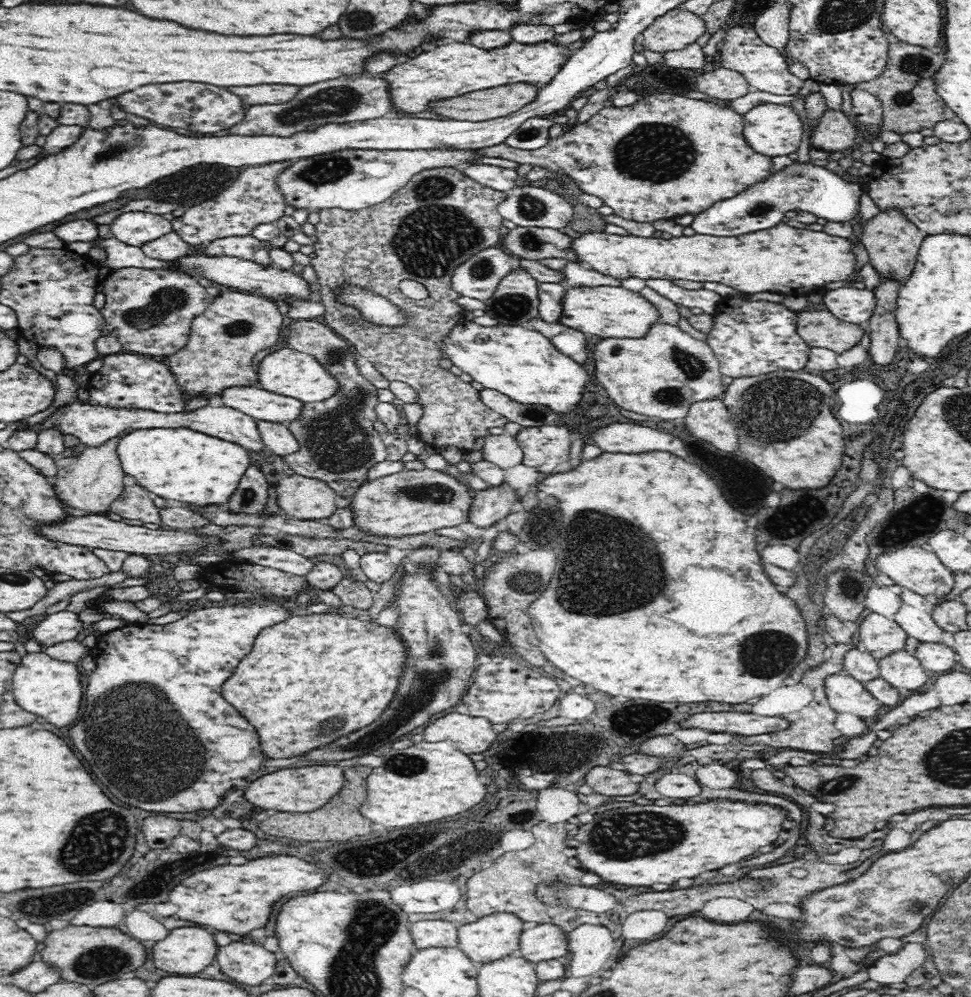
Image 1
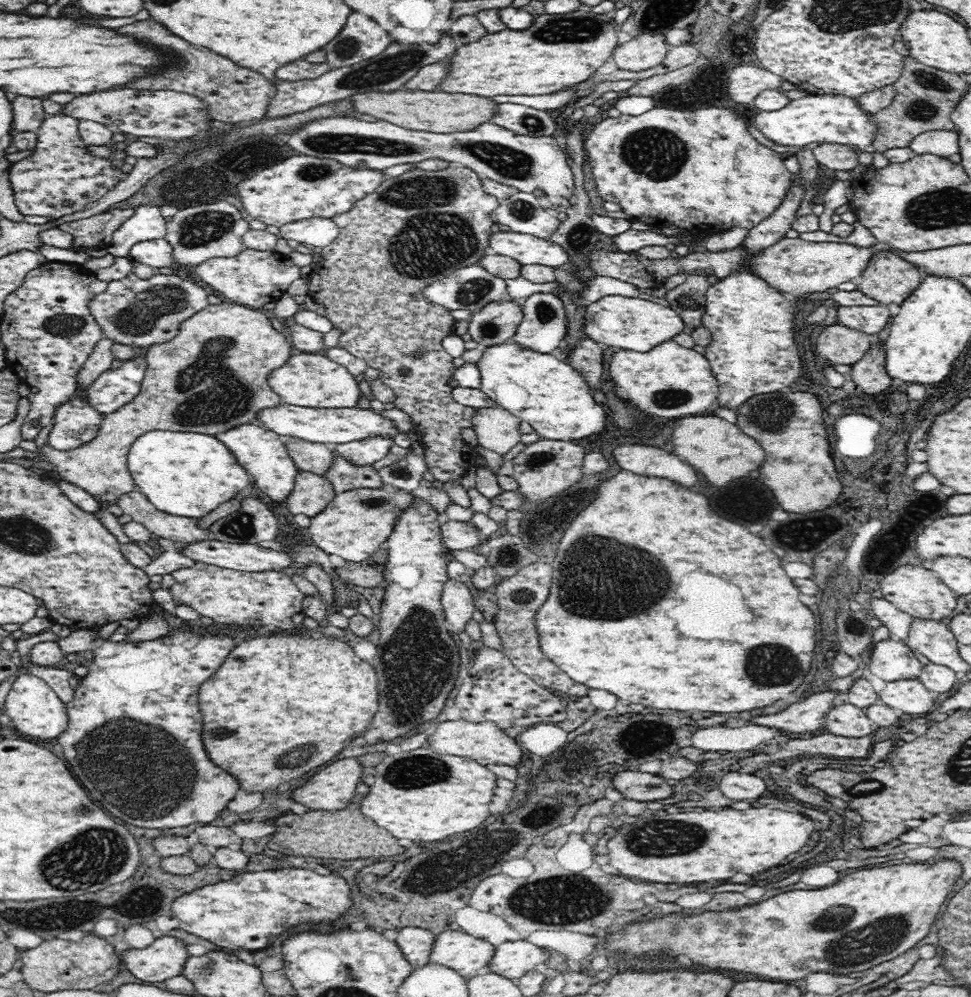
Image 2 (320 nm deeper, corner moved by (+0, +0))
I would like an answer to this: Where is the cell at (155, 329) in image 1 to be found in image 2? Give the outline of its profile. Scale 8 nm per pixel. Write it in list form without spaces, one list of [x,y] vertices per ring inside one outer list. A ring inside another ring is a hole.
[[[130,272],[122,280],[112,280],[107,282],[107,289],[89,302],[89,309],[92,316],[98,321],[103,330],[104,336],[118,344],[125,344],[131,347],[152,346],[162,344],[172,340],[180,330],[184,321],[188,321],[194,314],[200,312],[208,306],[208,291],[196,283],[185,280],[184,278],[174,275],[164,275],[156,273],[149,279],[140,279],[133,272]]]

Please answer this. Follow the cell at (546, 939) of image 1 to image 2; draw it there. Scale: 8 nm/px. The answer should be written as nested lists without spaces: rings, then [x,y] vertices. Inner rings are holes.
[[[524,938],[515,942],[504,942],[495,947],[494,958],[489,964],[489,971],[496,971],[506,978],[517,980],[542,964],[550,956],[548,949],[527,942]]]

